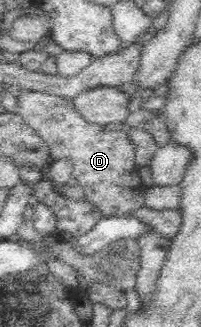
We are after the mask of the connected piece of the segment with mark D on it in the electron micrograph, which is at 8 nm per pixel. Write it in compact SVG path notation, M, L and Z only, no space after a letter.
M20 89L18 97L18 113L24 121L49 145L50 160L66 157L72 160L73 177L78 179L77 187L82 197L92 203L102 214L116 216L122 213L114 199L126 187L144 189L139 174L140 166L134 163L133 145L123 130L112 131L88 123L73 106L69 99L38 90Z

